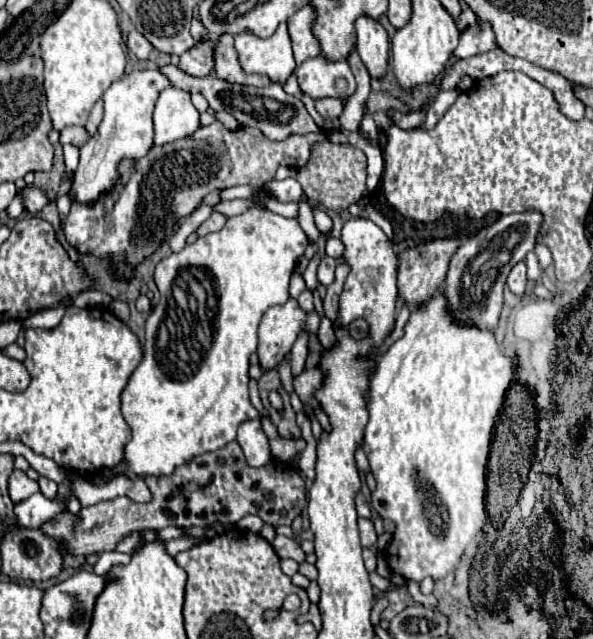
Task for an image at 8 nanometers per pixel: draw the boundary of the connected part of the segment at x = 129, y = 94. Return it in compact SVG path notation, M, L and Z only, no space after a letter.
M132 71L108 87L102 95L104 99L104 119L96 135L80 149L80 163L74 171L74 181L68 197L80 205L92 205L100 195L112 193L120 181L118 163L124 159L138 161L152 147L152 111L154 103L162 89L170 87L170 81L164 73L156 71Z

